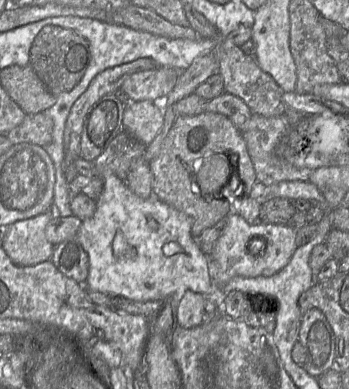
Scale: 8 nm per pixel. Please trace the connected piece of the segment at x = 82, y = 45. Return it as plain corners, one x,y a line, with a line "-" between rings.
55,25
44,26
30,50
30,65
54,96
71,91
82,79
92,60
86,38
75,31

